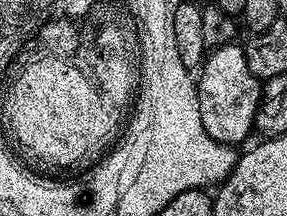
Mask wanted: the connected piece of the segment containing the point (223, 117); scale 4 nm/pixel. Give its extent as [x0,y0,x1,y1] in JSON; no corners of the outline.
[196,42,262,146]

